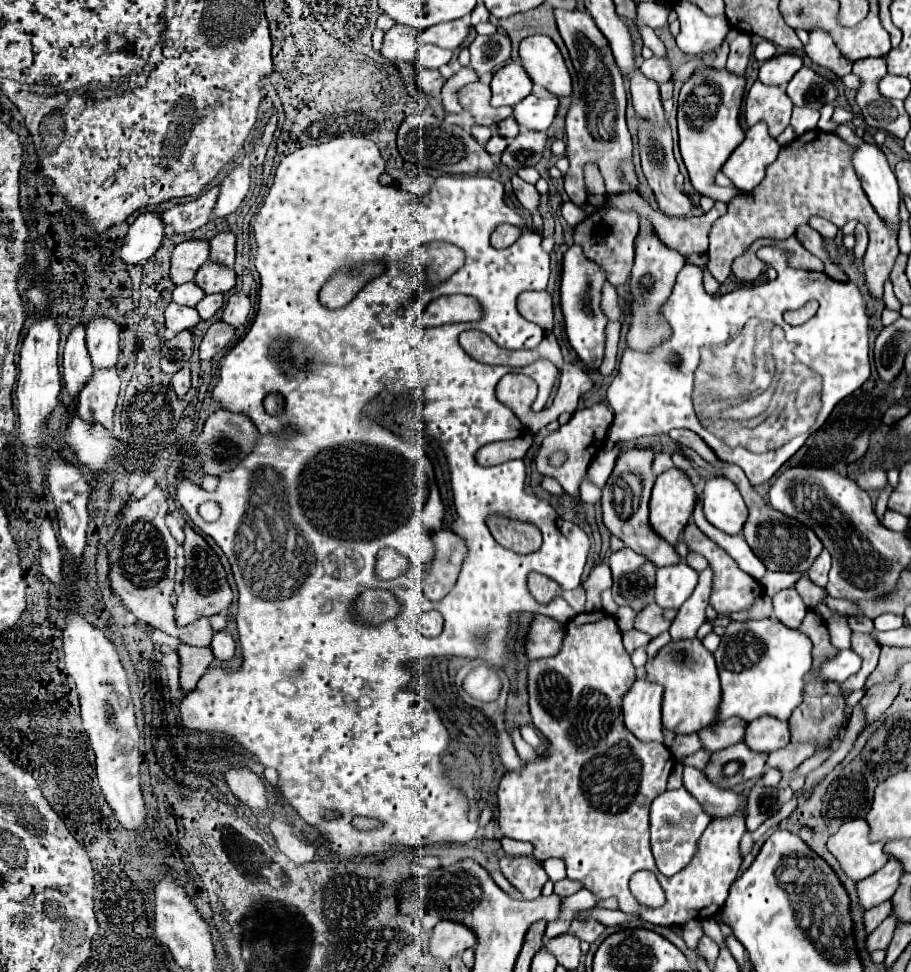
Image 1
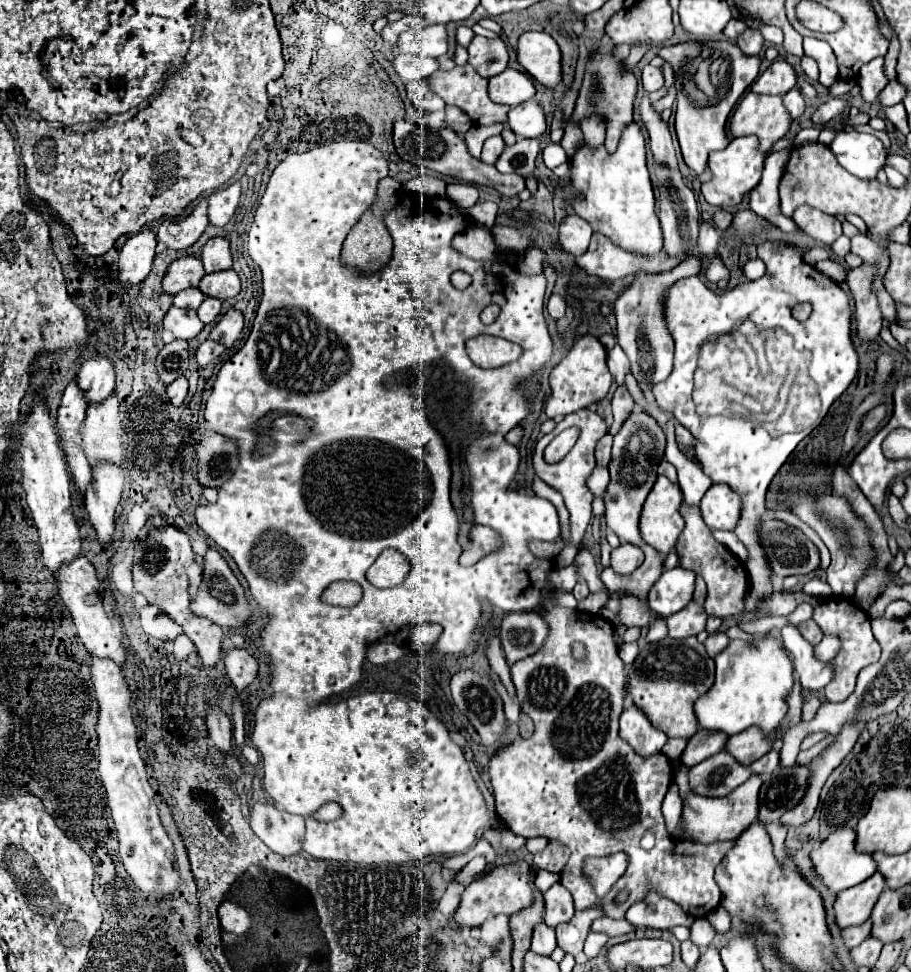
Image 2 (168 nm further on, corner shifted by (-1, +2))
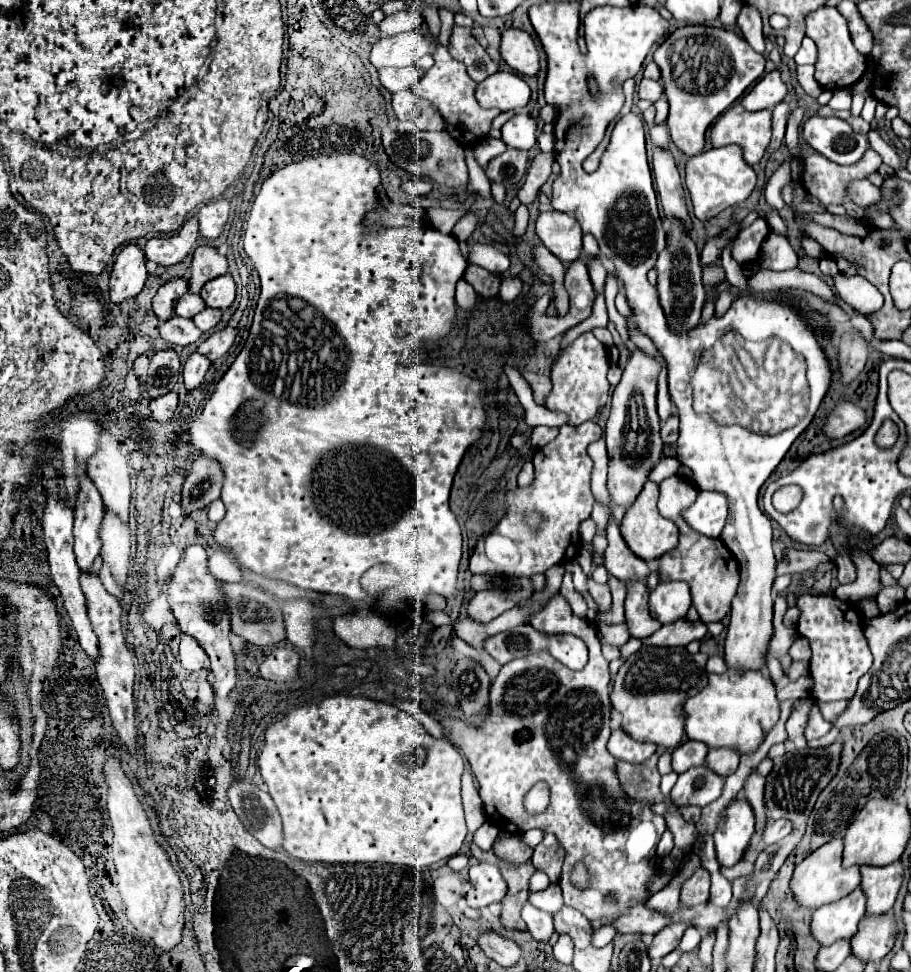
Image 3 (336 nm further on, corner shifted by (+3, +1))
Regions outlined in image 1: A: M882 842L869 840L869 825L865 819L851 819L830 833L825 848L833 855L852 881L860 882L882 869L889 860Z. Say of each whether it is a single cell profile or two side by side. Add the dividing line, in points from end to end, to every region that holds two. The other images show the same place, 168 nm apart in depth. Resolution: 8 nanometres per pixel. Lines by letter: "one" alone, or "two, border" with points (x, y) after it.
A: one

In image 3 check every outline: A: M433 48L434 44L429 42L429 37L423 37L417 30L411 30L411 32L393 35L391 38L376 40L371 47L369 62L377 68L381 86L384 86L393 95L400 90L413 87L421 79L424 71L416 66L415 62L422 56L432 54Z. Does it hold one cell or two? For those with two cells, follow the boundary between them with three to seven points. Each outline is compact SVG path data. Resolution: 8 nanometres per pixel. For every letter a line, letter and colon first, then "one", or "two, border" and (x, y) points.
A: two, border (415, 64), (412, 63), (398, 68), (385, 66), (378, 71)

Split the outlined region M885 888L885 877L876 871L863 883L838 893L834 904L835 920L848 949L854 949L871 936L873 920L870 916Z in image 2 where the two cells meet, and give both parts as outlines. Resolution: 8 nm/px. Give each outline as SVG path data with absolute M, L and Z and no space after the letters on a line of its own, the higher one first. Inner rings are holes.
M876 871L863 883L840 891L834 904L835 920L841 930L870 919L873 906L886 888L883 874Z
M866 919L864 923L853 925L842 930L843 942L845 946L852 950L857 945L865 942L867 937L871 936L871 928L873 926L873 920Z

